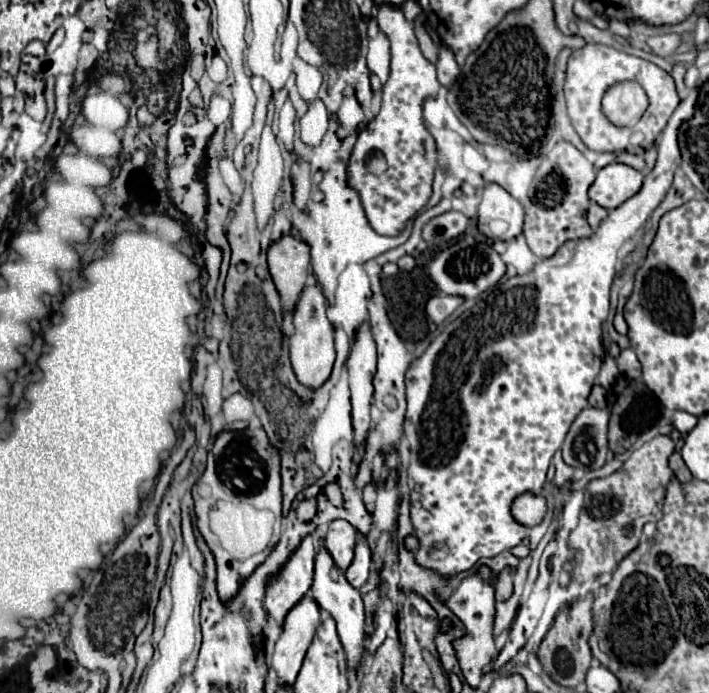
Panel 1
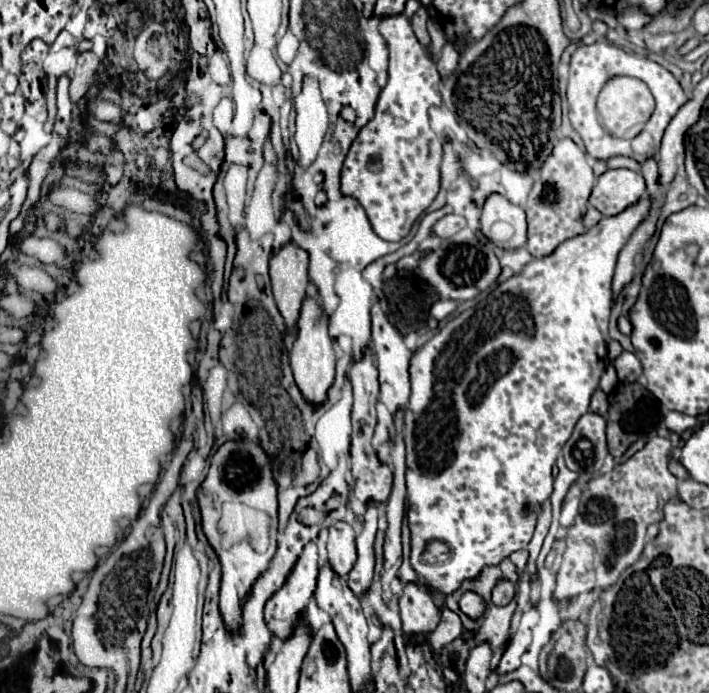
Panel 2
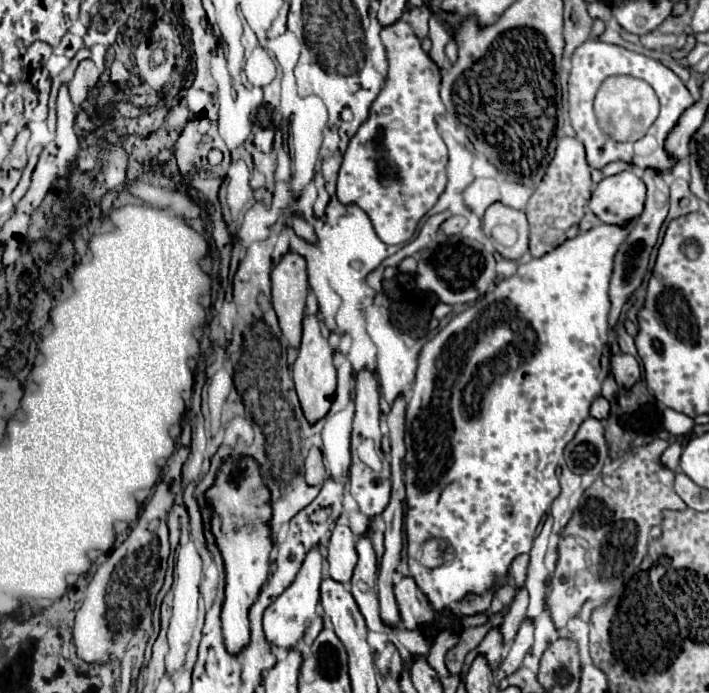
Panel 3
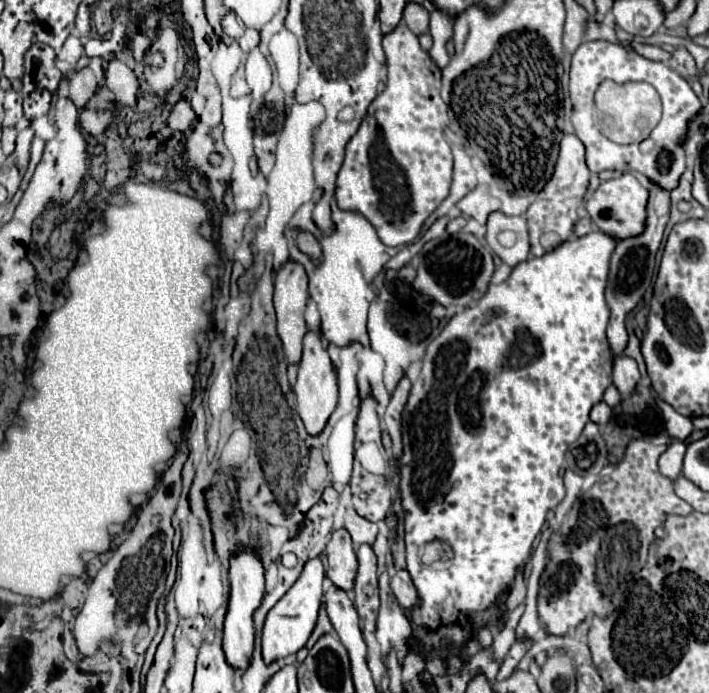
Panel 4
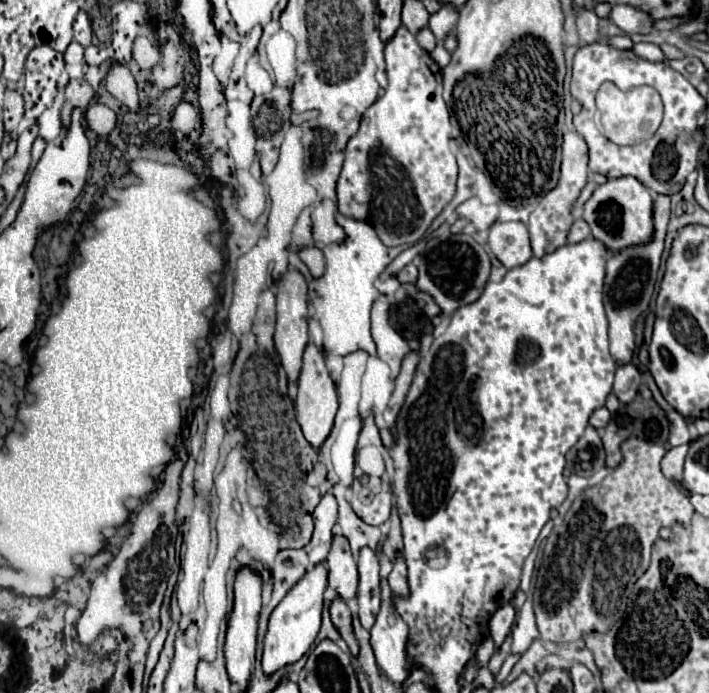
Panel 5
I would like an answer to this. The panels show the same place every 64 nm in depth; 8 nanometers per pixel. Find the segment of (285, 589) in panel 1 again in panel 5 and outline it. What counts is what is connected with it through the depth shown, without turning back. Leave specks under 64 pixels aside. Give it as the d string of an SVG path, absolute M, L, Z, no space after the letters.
M324 564L314 566L304 574L304 578L284 596L284 600L274 608L268 632L264 640L264 656L262 656L262 670L264 674L274 674L276 670L298 662L314 644L320 622L322 622L322 604L324 604L324 590L328 586L328 570Z

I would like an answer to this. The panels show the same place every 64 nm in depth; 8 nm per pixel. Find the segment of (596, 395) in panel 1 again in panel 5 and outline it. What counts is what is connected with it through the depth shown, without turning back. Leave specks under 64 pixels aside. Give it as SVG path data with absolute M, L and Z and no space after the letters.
M598 408L598 410L590 416L590 426L594 426L596 430L602 430L608 422L610 422L610 412L608 412L608 408Z

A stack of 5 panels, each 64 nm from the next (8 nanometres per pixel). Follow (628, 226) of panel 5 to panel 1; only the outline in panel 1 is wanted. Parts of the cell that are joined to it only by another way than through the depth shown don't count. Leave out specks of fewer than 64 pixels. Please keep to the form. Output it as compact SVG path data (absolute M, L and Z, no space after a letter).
M612 162L596 174L596 182L590 186L590 200L606 210L612 210L624 204L624 200L632 198L636 192L640 192L642 184L642 172Z

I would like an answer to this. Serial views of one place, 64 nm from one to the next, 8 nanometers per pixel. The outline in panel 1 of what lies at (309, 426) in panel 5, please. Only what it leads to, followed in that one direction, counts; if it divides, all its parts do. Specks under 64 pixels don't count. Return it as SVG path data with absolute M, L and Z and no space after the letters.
M316 286L304 288L298 306L294 310L294 336L290 338L290 360L292 370L298 382L310 390L320 388L332 374L332 366L336 360L334 352L334 328L326 318L326 300Z

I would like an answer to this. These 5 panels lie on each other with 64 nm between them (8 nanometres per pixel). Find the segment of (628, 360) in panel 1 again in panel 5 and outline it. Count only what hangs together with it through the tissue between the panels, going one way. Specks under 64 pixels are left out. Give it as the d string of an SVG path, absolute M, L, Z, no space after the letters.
M634 364L618 366L614 380L614 396L620 400L620 404L630 404L636 398L640 382L642 374L638 372L638 368L634 368Z

